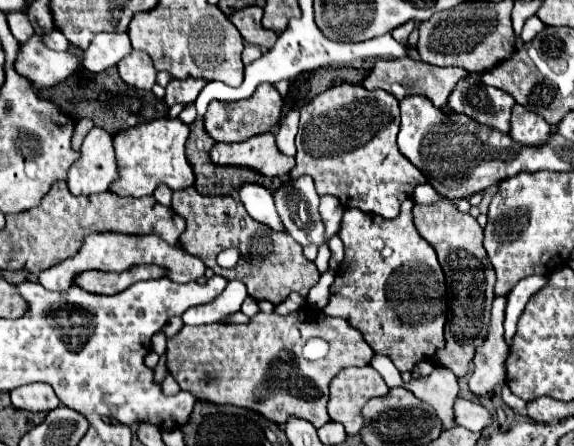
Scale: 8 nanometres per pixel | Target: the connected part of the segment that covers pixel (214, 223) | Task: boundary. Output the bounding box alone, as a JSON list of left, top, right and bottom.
[173,187,319,305]

